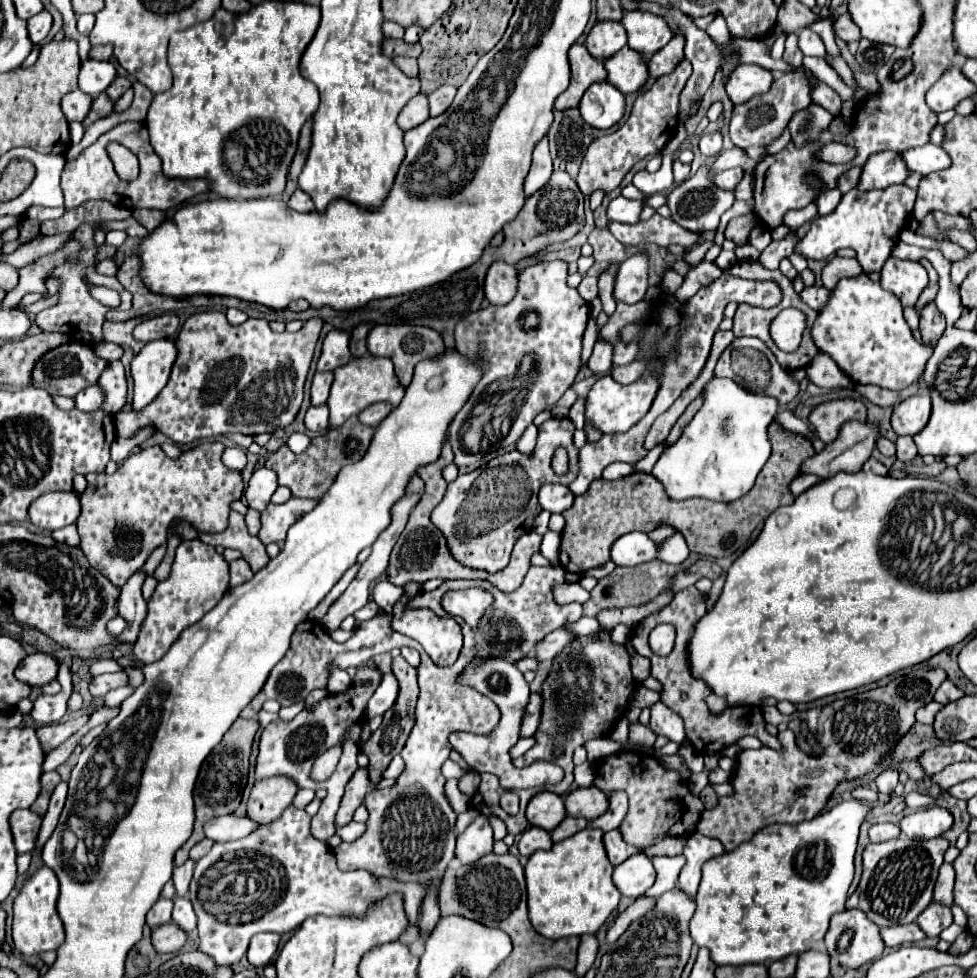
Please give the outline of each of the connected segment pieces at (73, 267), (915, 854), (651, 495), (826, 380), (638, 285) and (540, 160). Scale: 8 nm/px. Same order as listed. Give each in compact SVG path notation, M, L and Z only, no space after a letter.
M81 224L81 226L71 234L71 238L81 244L81 250L79 250L79 252L73 252L71 256L67 256L67 260L65 260L63 266L57 266L57 268L53 268L53 270L49 272L47 278L57 278L61 284L59 284L59 302L57 302L53 308L41 310L41 312L35 316L35 324L37 324L43 332L69 334L69 332L73 332L73 330L85 330L85 332L93 334L95 340L101 340L101 326L103 326L103 322L105 322L105 314L109 312L109 308L89 296L89 288L87 288L87 284L85 284L87 280L89 280L91 284L97 284L97 286L115 288L115 290L121 294L121 306L119 306L119 308L121 308L121 310L129 310L129 308L131 308L131 294L121 286L121 282L119 282L117 278L109 278L109 276L97 274L95 266L97 266L97 250L99 250L99 246L95 244L93 234L95 234L95 228L93 228L91 224Z
M903 834L887 842L867 844L863 852L863 876L857 890L847 900L847 908L863 910L879 928L915 922L933 900L937 870L943 864L947 848L949 842L941 836L933 840L909 840Z
M773 422L769 426L769 440L773 444L773 452L771 452L771 458L767 460L767 464L763 466L763 470L759 472L757 476L757 482L755 486L751 488L749 494L745 494L743 498L735 500L733 504L725 504L725 502L713 502L713 500L705 500L705 498L689 498L689 500L669 500L665 488L651 476L651 474L629 474L621 480L613 480L613 482L607 482L607 480L593 480L593 484L589 486L589 490L581 496L575 496L575 502L569 510L565 510L562 513L565 516L565 527L563 528L563 542L561 542L561 552L559 552L559 564L563 568L567 568L569 572L587 572L591 568L597 568L605 562L611 560L609 552L611 552L611 546L613 542L627 534L627 532L633 532L633 530L639 530L639 532L653 532L657 526L661 524L669 524L673 528L677 528L689 550L695 552L695 554L703 554L703 556L711 556L711 558L725 558L725 556L731 556L731 534L733 534L733 552L737 552L751 536L751 532L757 528L759 522L763 522L773 510L777 510L779 506L783 504L793 504L795 502L795 496L791 494L789 490L789 484L799 476L801 472L801 464L815 456L815 450L813 450L813 444L803 438L801 434L795 434L791 430L785 430L779 422Z
M817 354L807 366L807 378L821 388L853 388L853 380L839 370L839 366L825 354Z
M645 253L636 254L625 260L615 278L615 290L613 290L615 302L633 304L645 300L645 292L649 288L647 274L648 258Z
M545 136L535 144L535 150L533 150L533 166L525 178L525 196L531 196L543 184L547 184L551 172L553 172L553 164L549 156L549 142Z

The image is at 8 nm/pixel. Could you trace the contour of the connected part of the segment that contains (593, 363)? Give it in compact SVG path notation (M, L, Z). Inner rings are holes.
M599 340L599 342L595 344L595 348L593 348L593 354L591 354L589 362L587 362L589 370L591 370L595 376L607 374L609 368L613 366L613 364L611 364L611 356L613 356L613 346L611 346L609 342L605 342L605 340Z

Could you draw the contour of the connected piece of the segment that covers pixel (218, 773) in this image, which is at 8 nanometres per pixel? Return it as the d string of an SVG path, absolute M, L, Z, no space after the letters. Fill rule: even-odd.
M239 718L227 730L221 744L217 744L217 748L213 748L213 752L205 758L199 778L197 778L197 784L195 784L195 792L193 792L195 794L195 830L193 830L191 838L175 853L177 866L181 866L189 858L189 850L205 838L203 824L207 820L223 816L223 814L231 814L241 804L241 794L243 794L243 788L247 784L247 774L249 774L249 756L251 756L253 738L255 738L257 730L259 730L259 722L255 718L249 718L249 720Z

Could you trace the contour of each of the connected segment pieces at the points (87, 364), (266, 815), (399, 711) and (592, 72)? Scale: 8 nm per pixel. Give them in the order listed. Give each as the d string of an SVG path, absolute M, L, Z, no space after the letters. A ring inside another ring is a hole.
M67 342L63 346L59 346L57 350L49 352L45 358L41 358L33 370L33 384L35 386L45 386L45 390L49 394L63 394L63 396L75 396L77 392L97 384L101 372L105 370L107 362L97 358L93 354L93 346L91 344L83 344L83 342Z
M271 776L259 780L253 786L247 802L249 818L259 824L269 824L271 820L277 820L293 802L297 790L297 784L293 784L293 780L289 780L287 776Z
M397 656L393 658L393 674L395 678L399 680L399 698L397 698L397 704L385 712L383 716L383 724L371 734L369 742L365 742L365 748L361 748L367 756L369 756L369 780L371 780L371 786L377 786L383 778L383 772L387 770L389 762L393 760L395 754L399 754L405 746L405 740L413 728L413 722L415 722L415 704L417 704L417 696L419 696L419 686L417 686L417 670L413 666L407 664L407 660L403 656Z
M573 44L569 48L569 64L571 64L571 84L555 100L557 110L575 108L591 84L607 78L603 62L593 58L583 44Z

